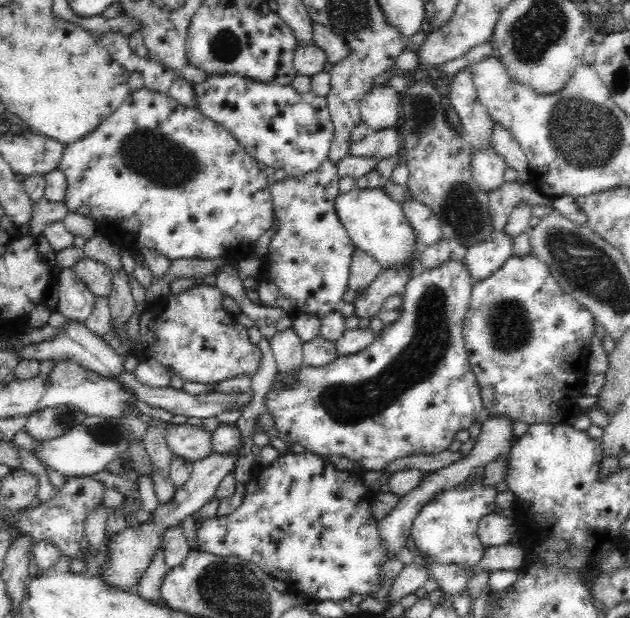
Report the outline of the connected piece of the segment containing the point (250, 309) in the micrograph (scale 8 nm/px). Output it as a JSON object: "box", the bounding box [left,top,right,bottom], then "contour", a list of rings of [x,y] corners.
{"box":[235,293,293,339],"contour":[[[246,293],[235,295],[235,299],[242,312],[255,321],[255,325],[265,339],[271,339],[277,332],[292,327],[293,318],[284,309],[259,306],[251,302]]]}

